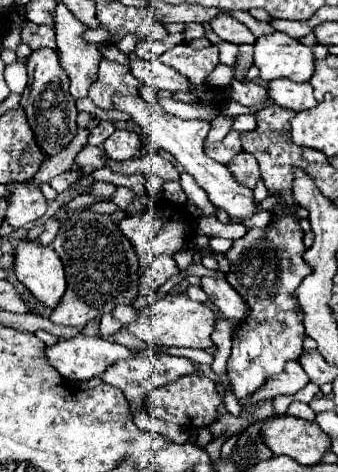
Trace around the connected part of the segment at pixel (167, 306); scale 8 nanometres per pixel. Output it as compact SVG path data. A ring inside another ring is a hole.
M166 294L164 298L156 300L154 304L150 304L148 308L140 310L138 318L126 326L126 330L144 340L144 342L152 342L156 346L188 346L188 348L200 348L200 350L206 350L212 346L212 340L210 340L210 334L214 330L214 312L200 304L200 302L194 302L186 296L180 296L180 294Z

